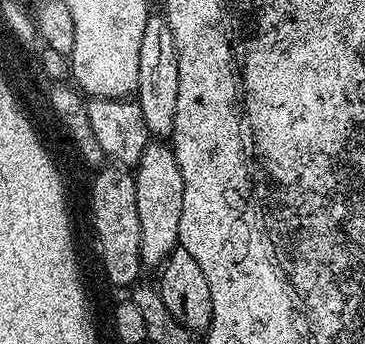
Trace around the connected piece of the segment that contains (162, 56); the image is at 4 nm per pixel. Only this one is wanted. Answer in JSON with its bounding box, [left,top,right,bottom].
[134,16,178,139]

